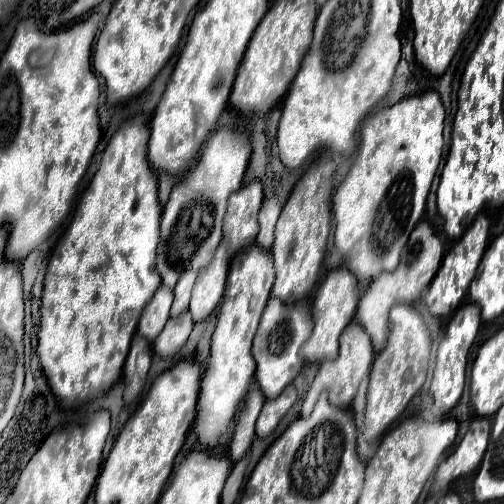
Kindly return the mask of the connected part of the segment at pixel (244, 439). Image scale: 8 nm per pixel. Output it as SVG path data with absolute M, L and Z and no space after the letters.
M252 390L248 396L246 396L246 404L240 412L240 418L238 418L238 424L236 424L236 430L234 430L234 436L232 436L232 442L230 442L230 458L232 462L238 462L246 450L250 448L252 440L256 438L256 432L254 432L254 424L256 424L256 418L262 410L262 404L264 404L264 394L260 390Z

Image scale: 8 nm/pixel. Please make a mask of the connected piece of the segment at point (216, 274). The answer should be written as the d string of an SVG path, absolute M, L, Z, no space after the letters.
M222 242L220 250L216 250L216 258L210 262L210 266L200 270L200 274L198 274L198 280L192 290L192 300L190 300L190 314L192 314L194 322L206 320L214 312L218 302L222 300L224 284L226 284L226 276L228 276L226 250L228 248Z

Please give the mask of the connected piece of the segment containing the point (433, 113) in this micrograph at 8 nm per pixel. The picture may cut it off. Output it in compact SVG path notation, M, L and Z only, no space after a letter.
M430 90L418 96L408 96L364 120L354 166L332 196L332 212L336 222L334 244L342 252L348 270L352 270L360 282L370 282L378 274L394 270L400 264L402 248L424 212L432 180L442 160L444 118L446 110L440 102L440 96L436 90Z

